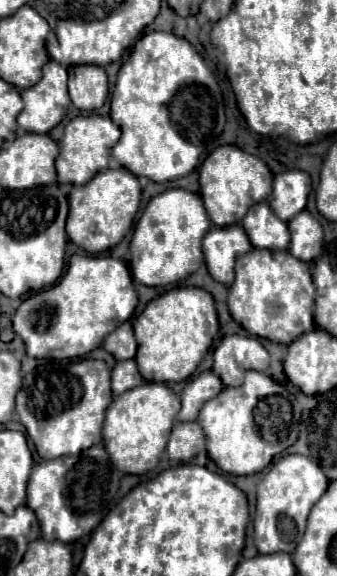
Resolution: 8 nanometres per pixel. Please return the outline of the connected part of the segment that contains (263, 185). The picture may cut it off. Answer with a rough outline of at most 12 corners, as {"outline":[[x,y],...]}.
{"outline":[[234,145],[200,167],[214,225],[238,225],[272,189],[268,165]]}

